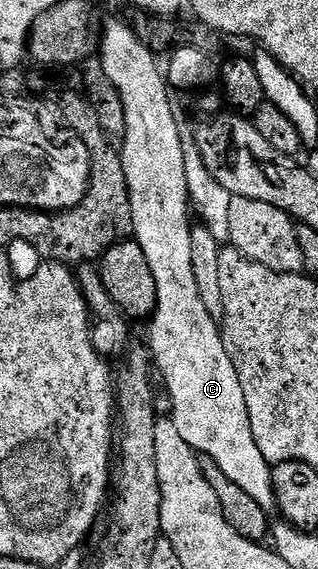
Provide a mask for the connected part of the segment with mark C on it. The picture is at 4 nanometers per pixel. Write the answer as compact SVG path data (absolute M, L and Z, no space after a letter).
M110 19L106 23L106 28L101 28L100 31L100 62L104 73L108 73L108 81L112 81L112 85L116 85L116 89L120 93L120 101L124 101L124 118L128 120L128 129L126 136L122 138L120 144L120 154L122 156L122 164L124 165L124 177L128 181L128 189L130 190L130 204L132 205L132 225L134 226L133 242L140 245L140 249L144 249L144 257L148 257L148 269L152 269L152 278L156 280L156 309L152 318L149 320L150 340L148 346L152 356L152 362L156 368L157 374L166 384L164 390L170 396L170 409L176 429L180 429L180 437L184 441L188 441L190 450L198 452L199 456L216 461L216 465L220 465L220 469L224 469L224 473L232 481L236 481L236 485L240 485L240 489L244 489L244 493L248 493L248 497L254 498L259 505L268 513L273 512L276 507L274 497L274 486L272 485L272 477L270 476L271 465L264 457L264 453L260 453L260 448L256 446L256 441L252 437L252 425L248 421L248 408L244 401L244 388L240 386L240 377L236 373L236 365L232 365L232 357L228 357L228 349L224 349L224 341L219 322L209 315L204 307L204 302L200 298L199 286L196 285L195 274L192 273L191 260L191 244L192 237L190 231L192 228L192 206L190 203L190 194L188 193L188 181L184 177L184 149L182 148L182 132L183 128L178 127L178 119L174 116L174 107L170 104L170 95L172 96L171 88L166 82L166 77L163 68L158 67L159 56L151 51L149 47L144 45L144 41L140 41L140 37L136 37L133 26L129 22L121 23L118 19Z

